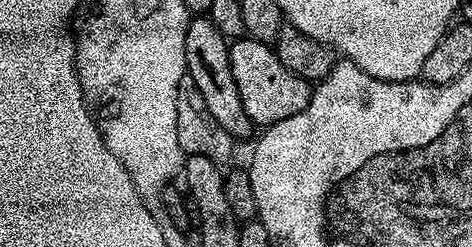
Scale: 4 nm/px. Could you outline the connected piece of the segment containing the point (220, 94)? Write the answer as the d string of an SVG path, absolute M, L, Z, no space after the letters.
M195 17L188 22L185 29L185 65L187 74L197 85L201 97L205 97L205 105L209 105L209 113L217 117L217 125L229 133L232 140L250 140L253 124L249 113L245 113L245 105L241 105L241 93L237 93L237 81L233 81L233 73L229 65L229 41L206 17Z

